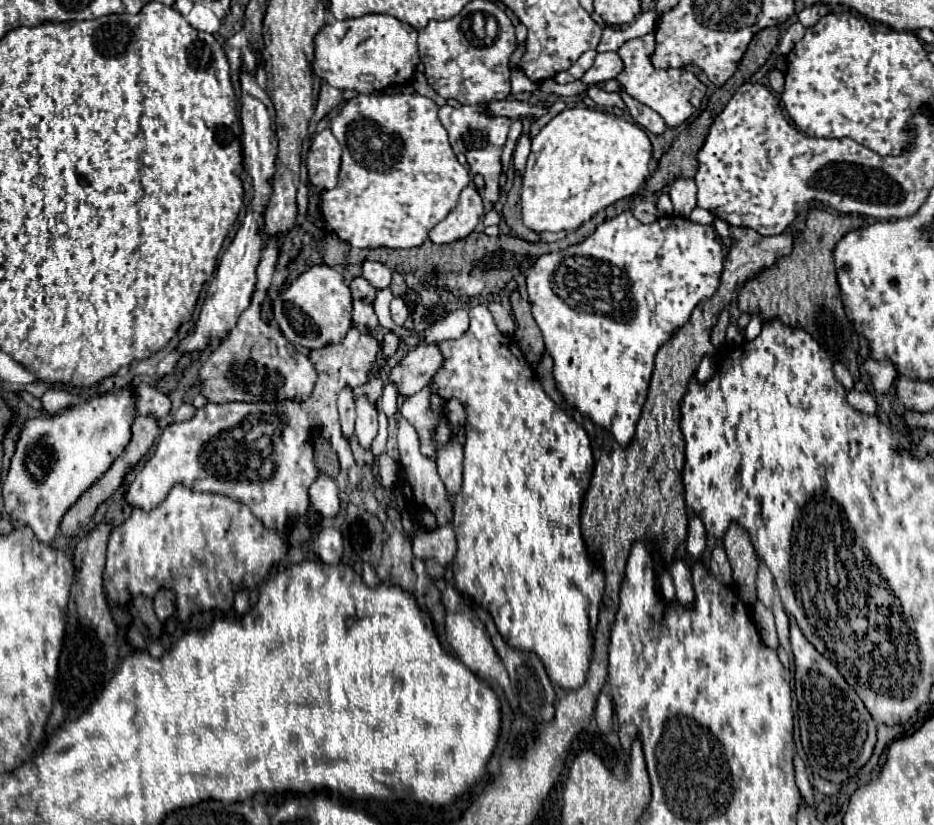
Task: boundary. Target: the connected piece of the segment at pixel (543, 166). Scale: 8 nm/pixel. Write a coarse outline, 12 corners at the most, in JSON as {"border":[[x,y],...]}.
{"border":[[573,107],[533,137],[529,229],[573,231],[649,177],[647,133]]}

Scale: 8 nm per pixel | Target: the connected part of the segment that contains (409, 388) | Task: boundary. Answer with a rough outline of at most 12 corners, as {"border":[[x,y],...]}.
{"border":[[437,343],[409,351],[391,371],[399,393],[421,391],[441,369]]}

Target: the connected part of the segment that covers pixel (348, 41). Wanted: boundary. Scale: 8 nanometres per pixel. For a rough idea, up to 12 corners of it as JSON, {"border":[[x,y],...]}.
{"border":[[391,15],[325,25],[313,73],[373,93],[409,83],[417,29]]}

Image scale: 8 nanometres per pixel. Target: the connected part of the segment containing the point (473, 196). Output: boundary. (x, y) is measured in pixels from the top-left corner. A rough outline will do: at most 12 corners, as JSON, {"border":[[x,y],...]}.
{"border":[[467,185],[457,207],[431,229],[437,245],[473,233],[483,213],[479,191]]}

